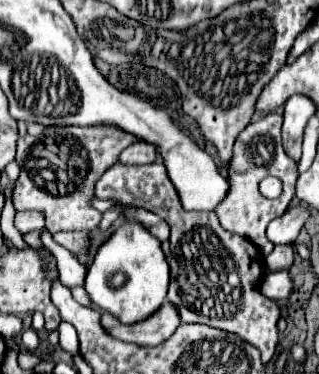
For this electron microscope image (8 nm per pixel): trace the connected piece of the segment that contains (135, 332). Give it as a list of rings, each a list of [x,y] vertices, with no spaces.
[[[165,302],[147,320],[141,320],[141,322],[129,324],[129,326],[117,322],[107,312],[101,314],[101,326],[105,328],[105,332],[109,332],[109,336],[113,336],[117,340],[123,340],[123,342],[133,342],[137,346],[161,344],[161,340],[167,340],[177,330],[179,324],[181,324],[181,320],[177,316],[177,310],[169,302]]]

